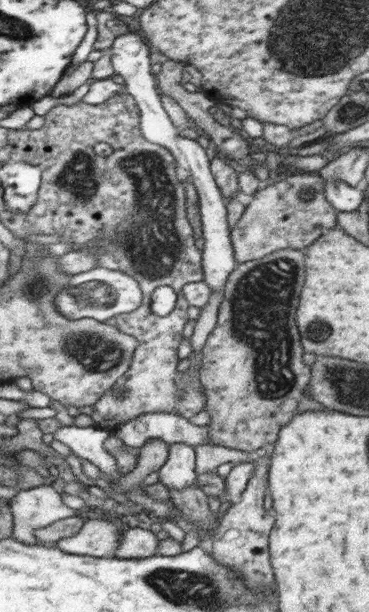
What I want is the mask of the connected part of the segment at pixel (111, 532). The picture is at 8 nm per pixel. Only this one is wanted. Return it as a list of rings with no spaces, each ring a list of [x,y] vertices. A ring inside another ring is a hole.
[[[90,519],[73,537],[60,539],[54,546],[64,553],[92,557],[112,557],[120,544],[124,525],[108,519]]]

